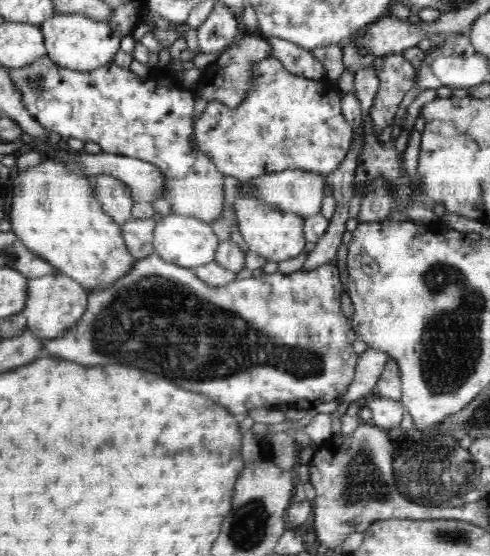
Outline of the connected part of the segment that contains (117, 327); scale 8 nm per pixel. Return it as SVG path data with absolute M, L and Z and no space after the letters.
M153 253L150 257L138 260L127 275L111 285L88 291L87 309L75 325L70 327L64 336L44 339L43 344L48 356L56 356L62 360L78 362L84 366L106 366L106 364L128 364L136 368L144 368L148 372L154 372L164 378L172 378L178 386L184 386L186 390L200 392L213 402L224 407L230 414L240 418L247 415L254 408L277 408L282 403L289 407L295 407L301 412L315 408L321 402L336 401L346 392L355 375L355 366L359 354L352 348L356 340L356 331L352 321L346 317L340 309L340 273L338 266L330 263L310 269L300 269L290 274L276 271L273 274L263 273L260 277L238 278L222 286L210 286L198 278L191 268L177 266L172 262L164 261Z

